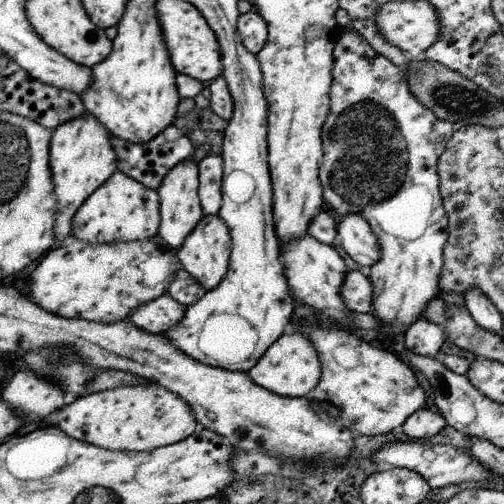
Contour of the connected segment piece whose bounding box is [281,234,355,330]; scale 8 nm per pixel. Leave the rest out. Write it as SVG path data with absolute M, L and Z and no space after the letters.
M305 234L299 240L285 244L285 248L281 250L281 258L283 258L283 266L285 266L285 276L289 280L291 296L297 302L303 302L303 304L319 310L319 318L329 316L337 324L345 322L351 326L351 330L355 328L353 322L349 320L349 308L345 306L345 302L341 298L341 286L345 282L345 278L343 278L345 266L343 266L343 260L339 258L339 254L333 250L333 246L327 246L319 240L315 240L313 236Z

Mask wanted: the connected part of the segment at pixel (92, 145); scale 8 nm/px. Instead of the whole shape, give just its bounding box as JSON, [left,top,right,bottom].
[49,114,119,246]

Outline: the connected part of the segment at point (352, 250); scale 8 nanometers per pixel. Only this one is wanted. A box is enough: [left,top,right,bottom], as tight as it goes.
[337,214,381,268]

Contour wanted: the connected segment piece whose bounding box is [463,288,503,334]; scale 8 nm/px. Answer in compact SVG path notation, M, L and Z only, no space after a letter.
M469 288L463 296L465 300L465 308L469 310L471 318L475 320L475 324L483 330L491 330L493 334L499 334L503 328L503 318L499 314L499 310L495 308L495 304L479 290L479 288Z

